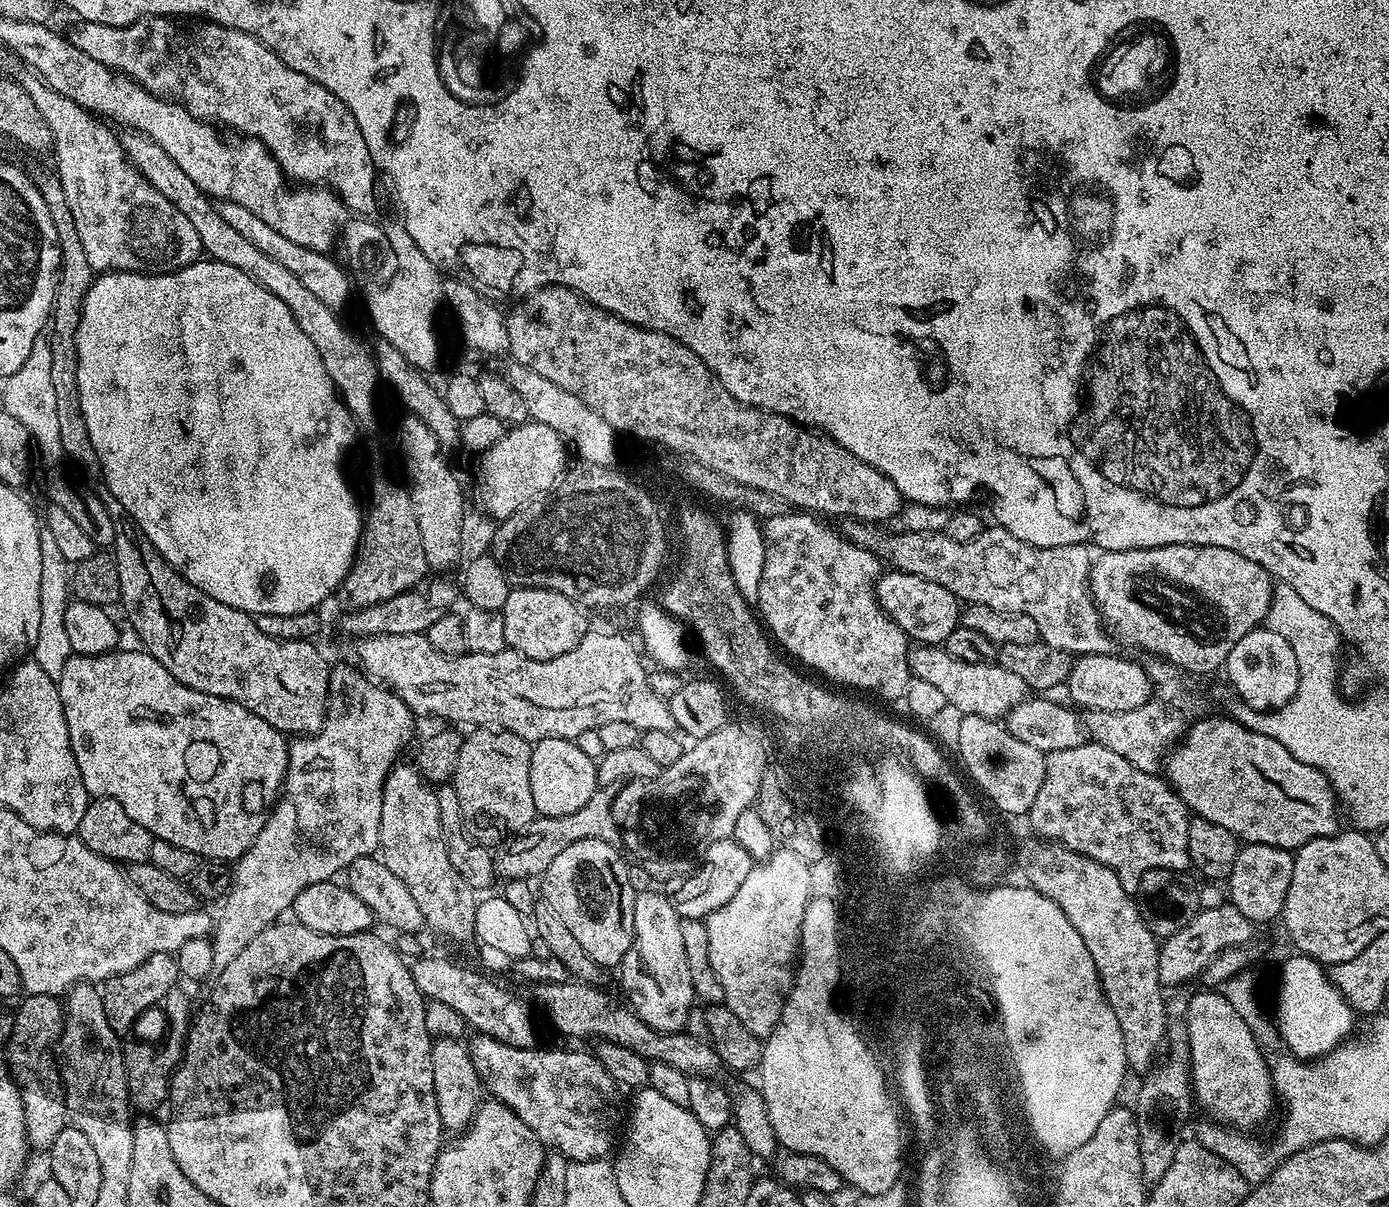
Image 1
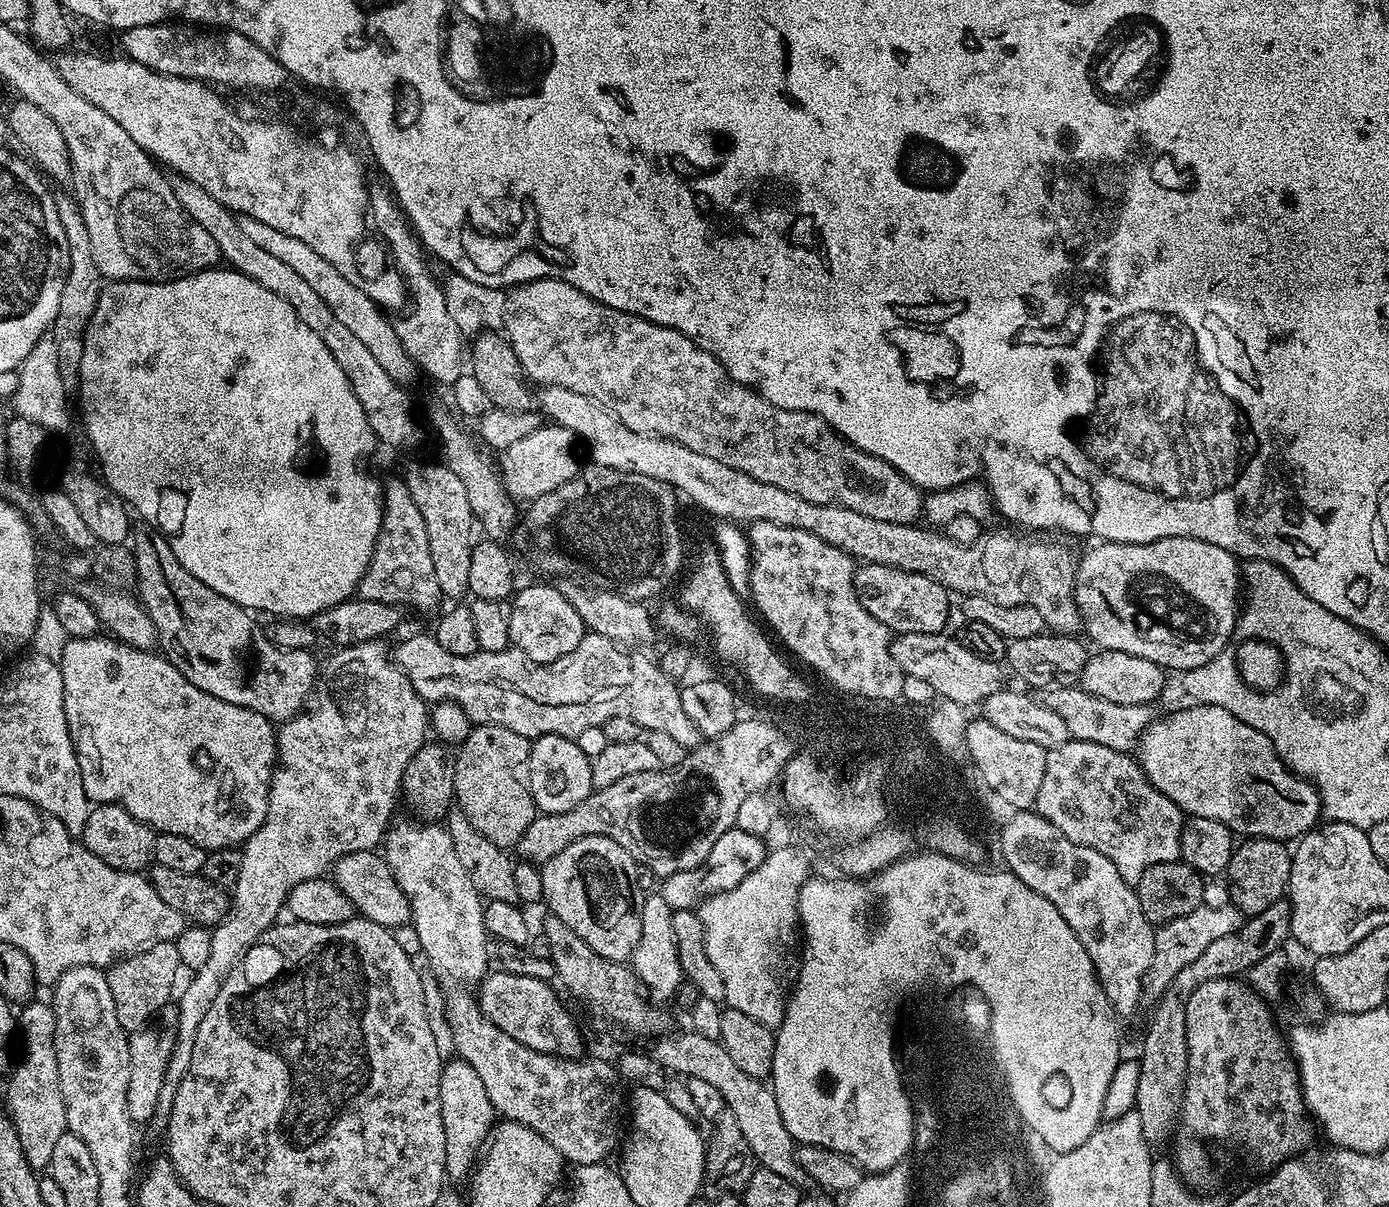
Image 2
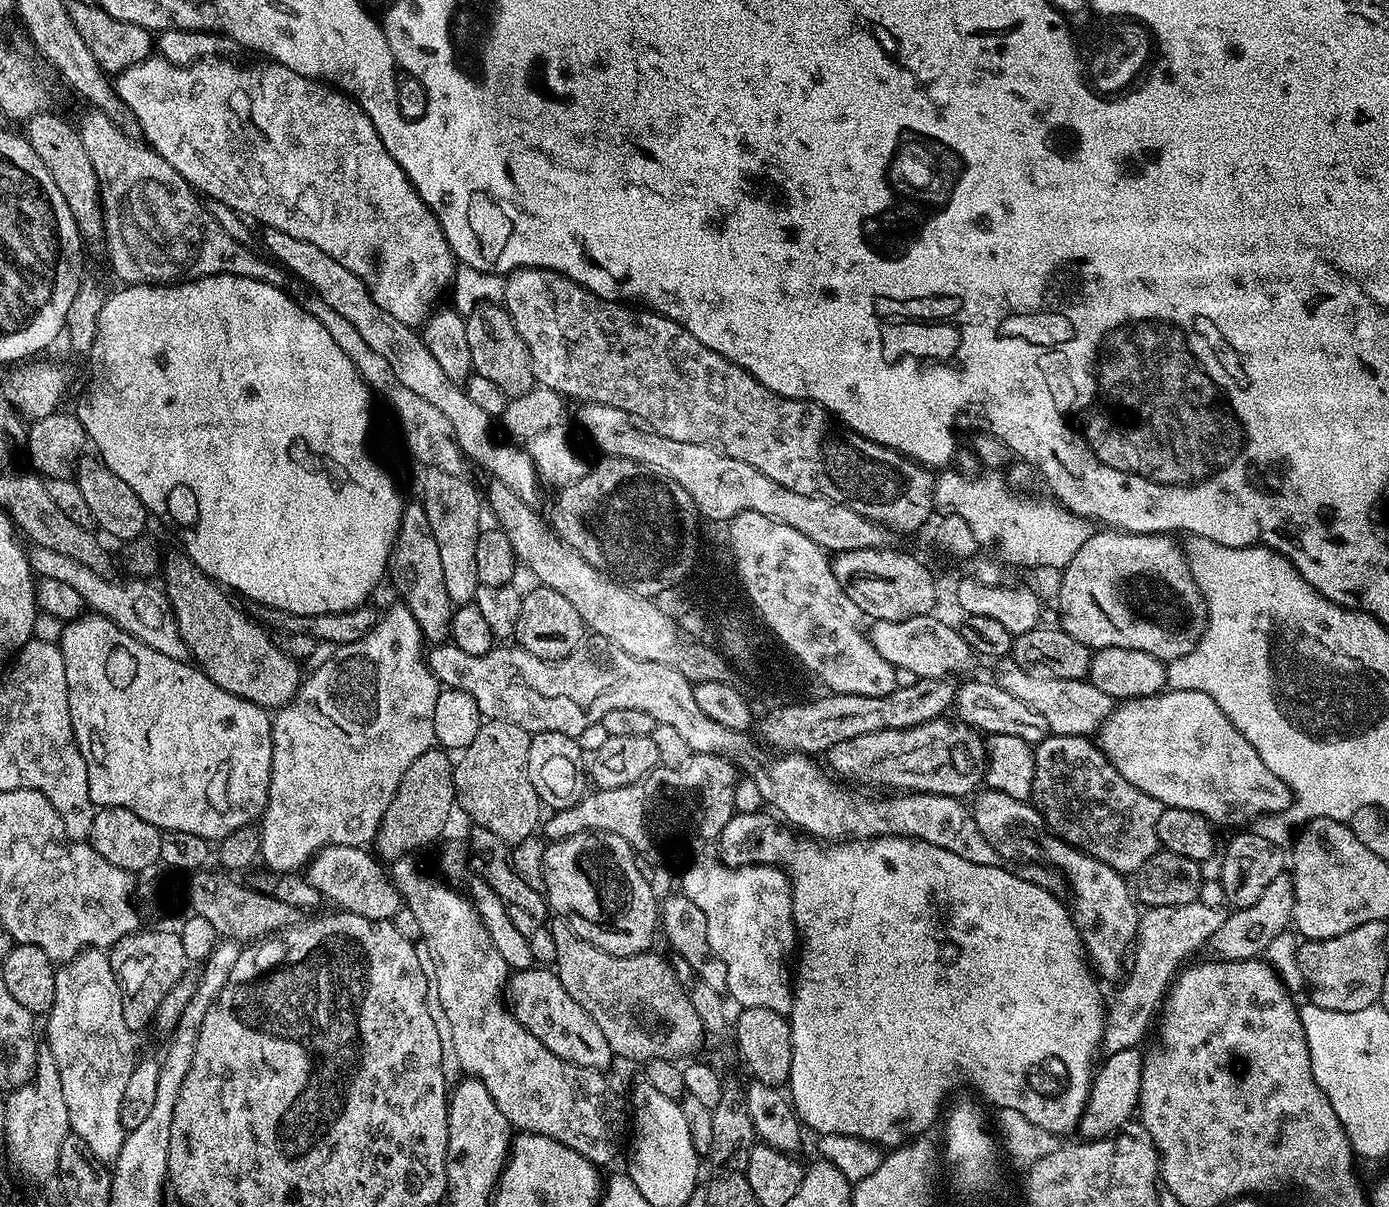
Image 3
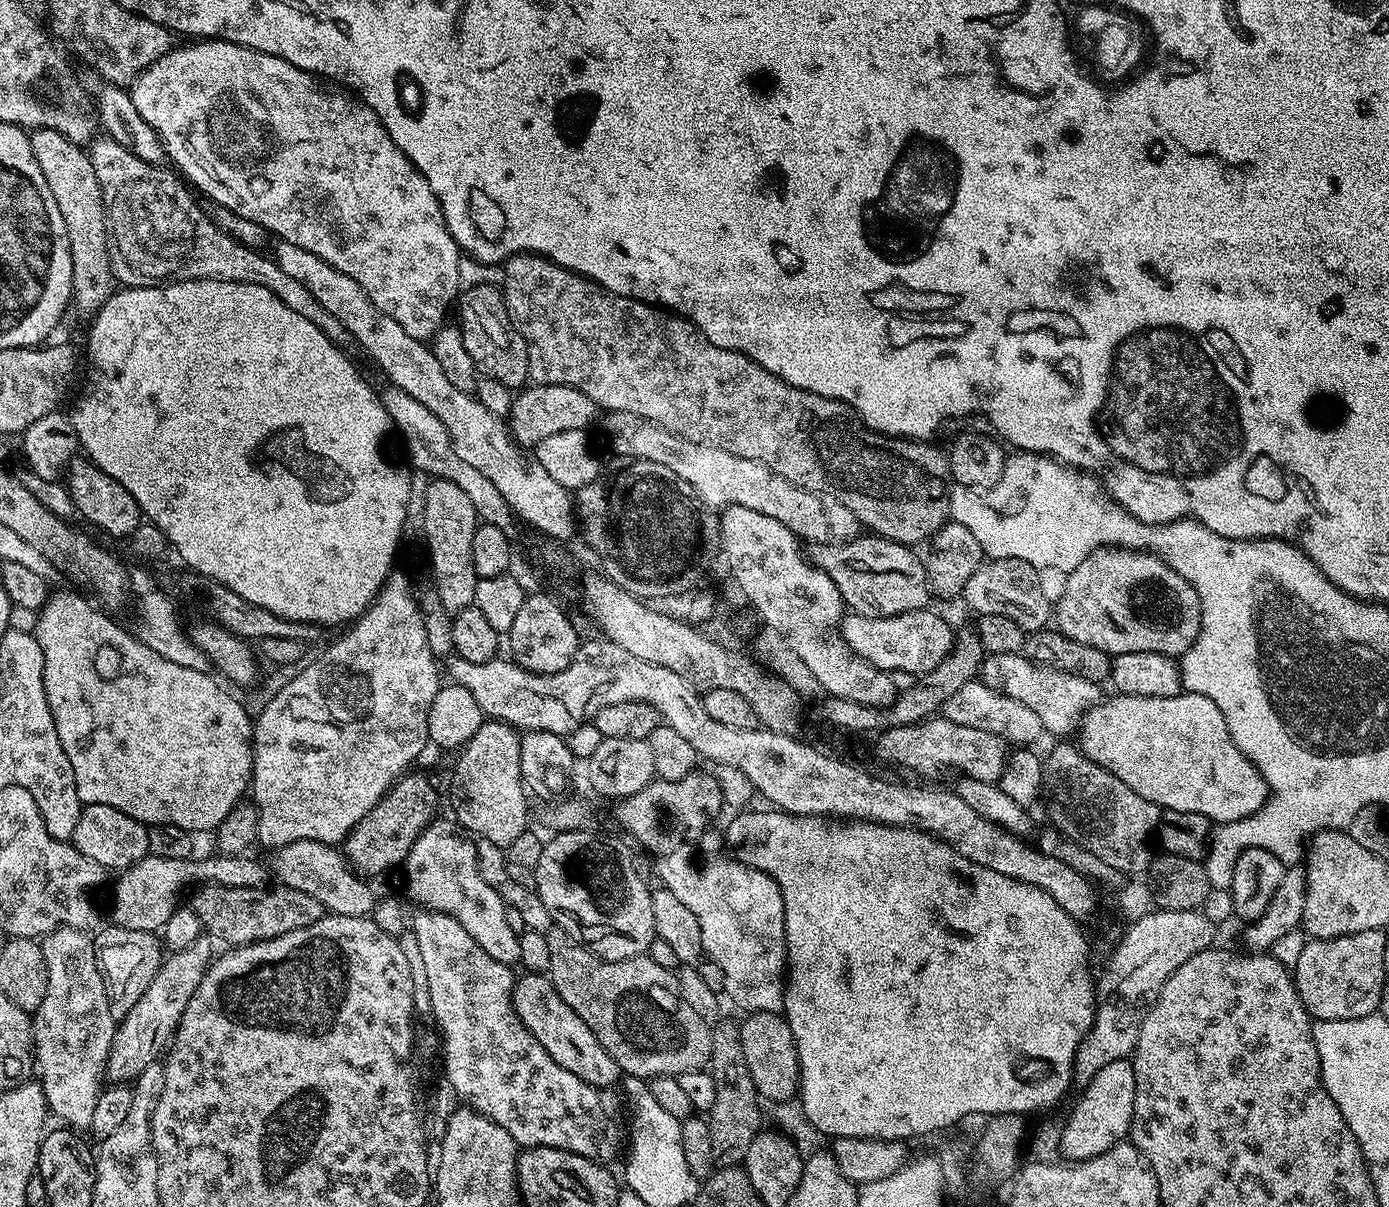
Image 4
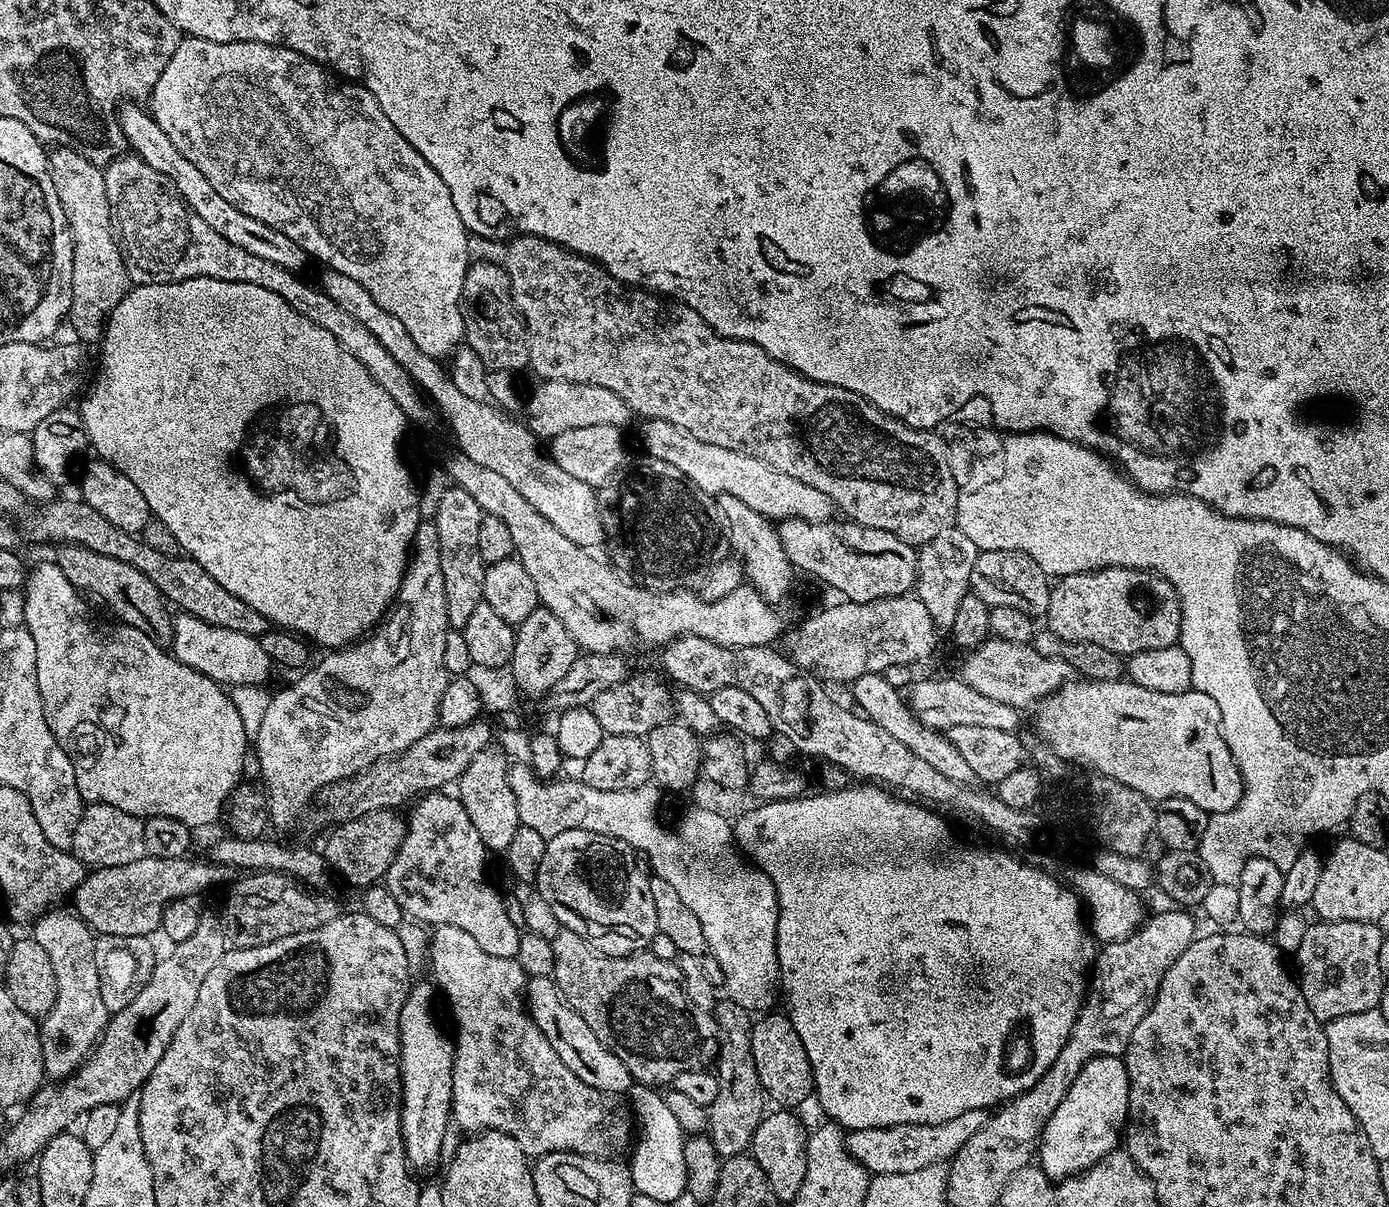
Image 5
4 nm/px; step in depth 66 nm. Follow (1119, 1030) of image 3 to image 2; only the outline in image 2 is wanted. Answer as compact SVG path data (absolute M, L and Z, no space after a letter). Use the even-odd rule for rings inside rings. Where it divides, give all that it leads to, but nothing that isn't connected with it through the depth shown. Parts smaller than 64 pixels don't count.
M1224 902L1221 908L1208 908L1201 906L1194 909L1190 914L1174 918L1170 922L1159 925L1155 929L1154 950L1156 953L1152 958L1152 965L1146 977L1146 988L1149 993L1159 994L1163 992L1165 986L1182 970L1182 966L1190 966L1210 942L1215 942L1217 938L1226 938L1226 934L1240 931L1242 914L1232 905L1231 902Z

